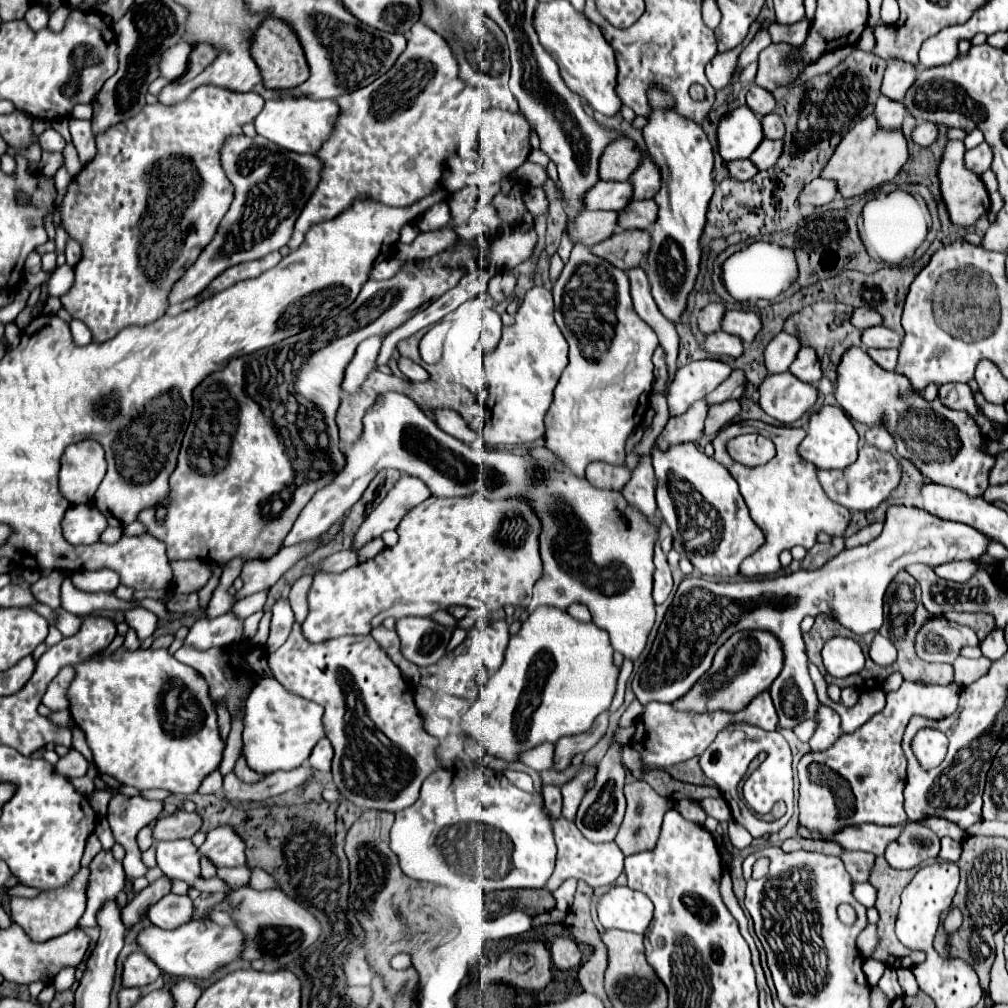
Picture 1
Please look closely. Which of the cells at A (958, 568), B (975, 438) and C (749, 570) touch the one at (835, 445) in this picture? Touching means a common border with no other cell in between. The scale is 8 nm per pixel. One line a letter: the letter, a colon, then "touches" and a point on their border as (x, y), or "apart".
A: apart
B: touches (845, 412)
C: touches (802, 456)

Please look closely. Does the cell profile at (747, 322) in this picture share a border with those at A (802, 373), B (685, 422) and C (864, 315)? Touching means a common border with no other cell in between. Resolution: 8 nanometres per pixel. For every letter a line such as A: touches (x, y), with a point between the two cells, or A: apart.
A: apart
B: apart
C: apart

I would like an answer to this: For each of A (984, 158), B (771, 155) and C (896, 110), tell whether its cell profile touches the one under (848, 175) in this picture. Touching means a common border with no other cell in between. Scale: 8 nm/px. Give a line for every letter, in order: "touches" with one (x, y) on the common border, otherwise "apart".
A: apart
B: apart
C: touches (882, 129)

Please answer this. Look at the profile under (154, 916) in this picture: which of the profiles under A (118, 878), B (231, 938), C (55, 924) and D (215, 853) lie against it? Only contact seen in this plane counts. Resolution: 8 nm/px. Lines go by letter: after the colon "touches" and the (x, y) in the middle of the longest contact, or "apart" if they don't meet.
A: apart
B: touches (171, 928)
C: apart
D: apart

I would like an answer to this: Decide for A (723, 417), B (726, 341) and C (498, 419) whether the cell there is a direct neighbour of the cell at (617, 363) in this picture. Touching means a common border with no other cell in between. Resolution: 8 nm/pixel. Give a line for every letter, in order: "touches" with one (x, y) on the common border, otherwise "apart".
A: apart
B: apart
C: touches (564, 367)

